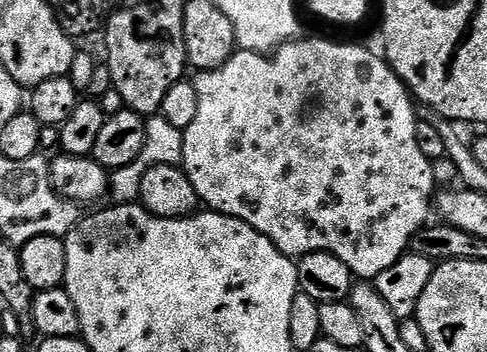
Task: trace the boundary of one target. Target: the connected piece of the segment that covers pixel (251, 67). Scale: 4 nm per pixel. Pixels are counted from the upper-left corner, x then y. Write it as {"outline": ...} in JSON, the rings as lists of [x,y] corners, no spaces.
{"outline":[[[298,37],[291,43],[285,43],[283,46],[278,47],[277,50],[272,52],[268,57],[260,51],[242,51],[238,49],[233,52],[232,57],[219,69],[199,71],[192,76],[191,82],[195,89],[195,94],[199,97],[199,110],[195,112],[195,121],[191,121],[191,125],[184,132],[185,140],[183,141],[181,167],[185,172],[185,176],[191,181],[191,185],[195,189],[198,200],[200,200],[208,210],[217,211],[221,215],[230,215],[239,221],[243,221],[247,225],[251,225],[256,231],[267,236],[284,255],[300,257],[302,255],[326,251],[335,257],[339,257],[339,261],[343,261],[347,265],[347,269],[353,272],[354,276],[360,277],[365,281],[373,281],[376,280],[379,273],[383,273],[383,269],[391,269],[391,265],[395,265],[395,261],[399,261],[402,255],[409,251],[411,237],[415,237],[415,233],[419,233],[422,227],[430,222],[431,218],[429,218],[429,211],[431,215],[431,208],[435,203],[435,190],[433,191],[434,164],[427,157],[423,157],[423,153],[419,153],[419,141],[415,141],[415,129],[419,122],[419,116],[417,116],[418,108],[415,106],[414,98],[404,81],[393,72],[393,68],[389,66],[388,62],[386,62],[378,52],[377,56],[375,52],[368,51],[365,47],[356,47],[353,43],[332,43],[329,39],[305,38],[306,37]]]}

